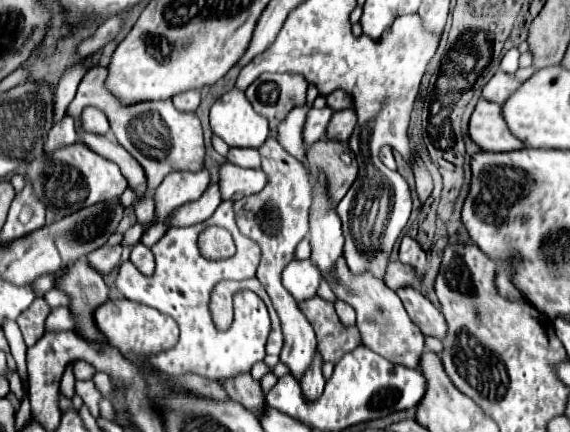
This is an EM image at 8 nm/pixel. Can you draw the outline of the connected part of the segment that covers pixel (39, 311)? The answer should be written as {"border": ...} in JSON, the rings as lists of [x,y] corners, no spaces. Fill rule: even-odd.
{"border":[[[37,298],[33,300],[33,306],[29,306],[29,310],[17,318],[17,324],[23,332],[23,340],[27,346],[33,346],[45,334],[45,318],[49,312],[51,310],[47,302],[43,298]]]}

